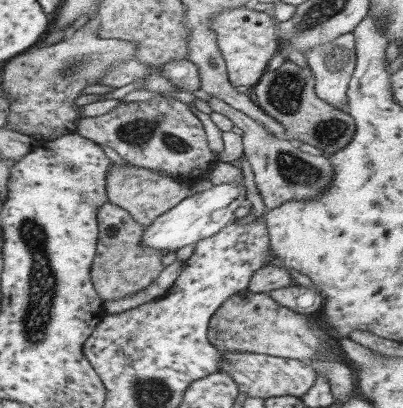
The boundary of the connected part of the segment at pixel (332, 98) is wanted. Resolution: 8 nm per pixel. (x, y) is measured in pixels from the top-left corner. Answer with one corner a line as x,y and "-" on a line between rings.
354,32
336,37
336,40
332,42
310,47
304,51
303,56
308,63
308,67
314,73
316,95
320,99
326,100
330,105
334,105
336,109
349,113
349,87
357,69
357,47

